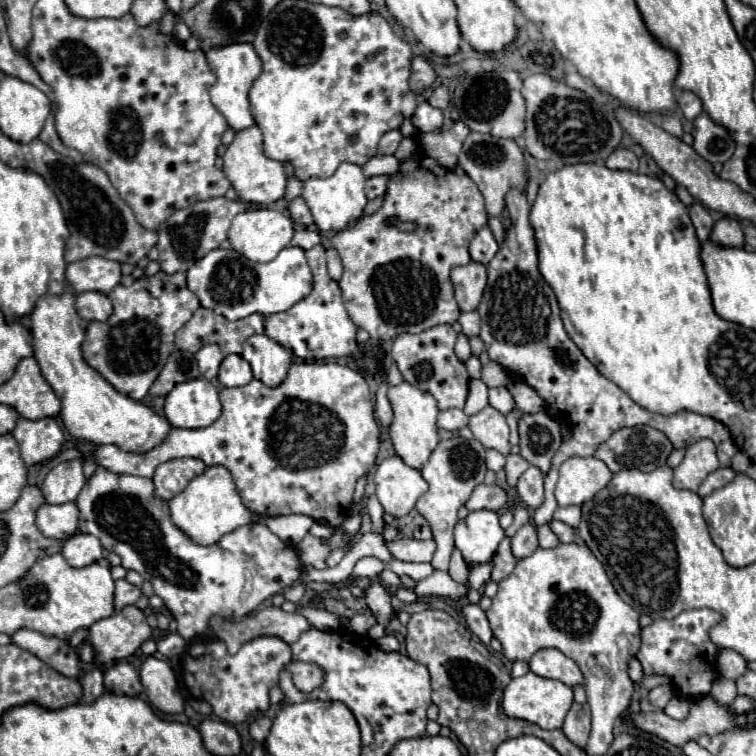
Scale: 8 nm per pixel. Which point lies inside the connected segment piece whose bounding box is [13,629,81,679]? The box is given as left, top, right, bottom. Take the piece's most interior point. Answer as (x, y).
(57, 654)

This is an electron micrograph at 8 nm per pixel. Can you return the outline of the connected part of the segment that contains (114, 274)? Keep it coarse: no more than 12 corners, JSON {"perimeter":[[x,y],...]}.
{"perimeter":[[105,257],[67,265],[77,293],[111,293],[121,265]]}

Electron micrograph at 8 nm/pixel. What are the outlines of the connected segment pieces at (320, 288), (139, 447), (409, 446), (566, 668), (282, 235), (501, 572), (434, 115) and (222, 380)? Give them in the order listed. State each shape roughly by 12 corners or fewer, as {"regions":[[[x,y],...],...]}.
{"regions":[[[325,249],[305,255],[313,291],[269,315],[265,335],[301,359],[351,355],[357,325]],[[73,295],[31,313],[35,359],[75,437],[149,453],[171,431],[81,355]],[[389,387],[393,449],[421,469],[439,443],[433,395]],[[557,649],[537,651],[535,675],[585,685],[579,665]],[[249,209],[233,219],[231,247],[273,261],[293,237],[291,217]],[[505,537],[493,555],[491,579],[503,581],[513,573],[511,539]],[[425,101],[415,109],[419,131],[439,131],[443,113]],[[227,355],[219,367],[221,387],[241,387],[253,379],[241,355]]]}

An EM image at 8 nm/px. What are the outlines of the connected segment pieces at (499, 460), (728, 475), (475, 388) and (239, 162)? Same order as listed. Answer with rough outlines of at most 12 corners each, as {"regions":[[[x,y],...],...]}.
{"regions":[[[487,451],[487,467],[501,471],[505,457],[499,451]],[[717,469],[699,485],[699,497],[707,497],[735,477],[733,469]],[[469,381],[469,397],[463,411],[475,415],[489,405],[487,385]],[[257,125],[237,131],[223,173],[239,199],[269,205],[285,171],[263,153]]]}

